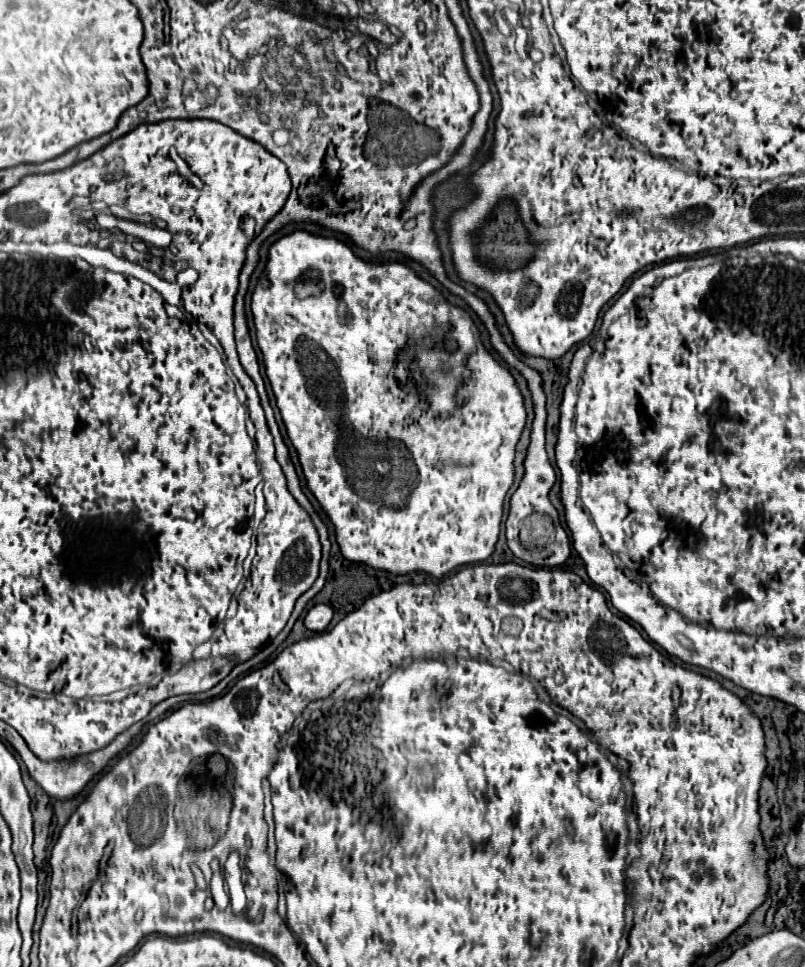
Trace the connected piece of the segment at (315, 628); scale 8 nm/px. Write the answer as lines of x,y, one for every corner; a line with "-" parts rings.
314,604
308,614
306,614
306,620
304,620
304,626
312,632
324,632
326,626
330,624
332,620
332,608
328,604

